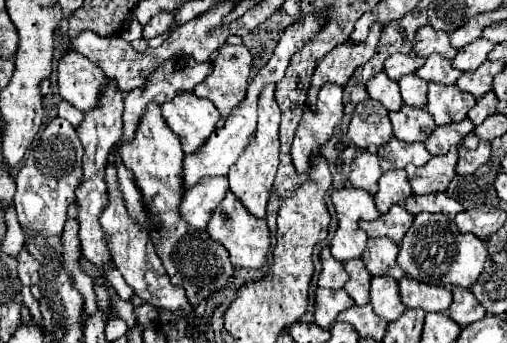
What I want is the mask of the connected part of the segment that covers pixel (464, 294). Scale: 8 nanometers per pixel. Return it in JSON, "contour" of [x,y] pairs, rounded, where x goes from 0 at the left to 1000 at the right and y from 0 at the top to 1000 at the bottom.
{"contour":[[[892,837],[892,860],[895,860],[895,878],[884,901],[884,918],[907,942],[911,953],[935,942],[935,936],[947,936],[959,907],[955,895],[939,878],[939,866],[927,854],[927,843],[911,843],[911,837]]]}

